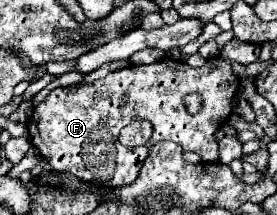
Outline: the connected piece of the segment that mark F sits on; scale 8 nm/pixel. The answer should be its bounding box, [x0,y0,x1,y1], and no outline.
[28,39,260,189]

